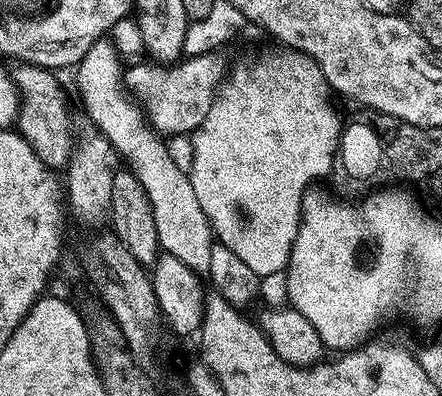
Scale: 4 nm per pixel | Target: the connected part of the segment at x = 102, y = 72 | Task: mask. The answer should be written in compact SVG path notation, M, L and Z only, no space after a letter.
M100 38L91 45L90 50L76 66L76 87L89 119L99 127L99 134L114 147L117 156L126 161L127 170L142 184L144 193L152 205L155 230L158 231L161 250L174 255L196 273L206 275L210 269L211 252L215 245L212 226L195 197L192 178L189 172L180 167L171 151L164 143L165 138L156 132L143 106L132 94L127 83L126 69L122 58L109 38Z

